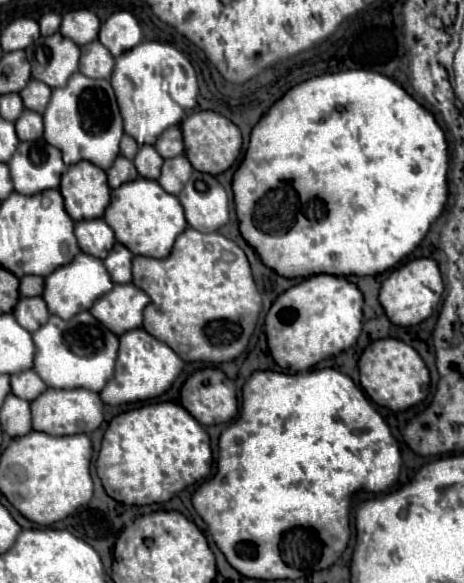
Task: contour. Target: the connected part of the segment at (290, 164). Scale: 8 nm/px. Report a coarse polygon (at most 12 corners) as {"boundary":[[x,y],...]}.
{"boundary":[[366,68],[254,126],[240,234],[284,278],[376,276],[448,200],[448,144]]}

